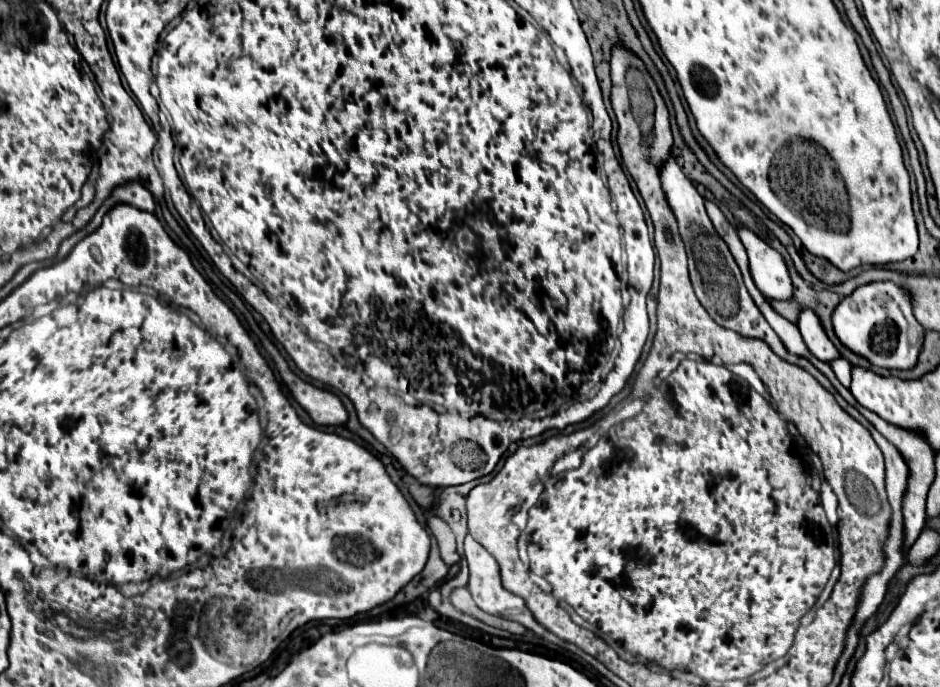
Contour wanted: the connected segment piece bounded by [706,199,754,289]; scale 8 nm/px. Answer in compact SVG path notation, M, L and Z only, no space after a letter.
M706 199L706 211L708 211L708 217L712 219L716 231L720 233L720 237L724 237L724 241L728 243L728 247L730 247L730 251L732 251L732 255L734 255L734 259L736 259L736 263L738 263L738 267L740 267L740 271L744 275L746 289L752 289L754 281L752 281L752 275L750 275L750 269L748 269L748 255L746 255L746 249L744 249L736 229L726 221L724 213L718 209L718 205L714 201Z

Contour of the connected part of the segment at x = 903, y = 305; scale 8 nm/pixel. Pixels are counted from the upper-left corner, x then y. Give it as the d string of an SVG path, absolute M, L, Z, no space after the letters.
M892 281L868 283L844 297L832 315L838 339L854 353L866 357L870 363L886 369L910 369L918 359L924 341L924 327L914 317L912 295L908 289Z

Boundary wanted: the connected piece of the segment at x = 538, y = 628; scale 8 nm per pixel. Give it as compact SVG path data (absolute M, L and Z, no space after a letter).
M466 535L466 539L464 539L464 553L466 553L466 559L468 559L468 567L470 567L468 591L472 593L476 605L478 605L482 611L492 613L492 615L498 615L498 617L504 617L504 619L510 619L510 621L518 621L518 623L522 623L526 629L534 631L538 637L542 637L542 639L546 639L546 641L552 641L552 643L556 643L556 645L560 645L560 647L564 647L564 649L568 649L568 651L580 655L581 659L586 659L586 661L590 659L588 653L584 653L582 649L578 649L578 647L572 645L572 643L562 641L560 637L556 637L554 633L550 633L548 629L544 629L540 623L536 623L536 619L532 617L532 613L526 609L524 601L522 601L518 595L514 595L514 593L510 593L510 591L506 591L506 589L502 587L496 559L494 559L482 545L478 545L478 543L472 539L472 535Z

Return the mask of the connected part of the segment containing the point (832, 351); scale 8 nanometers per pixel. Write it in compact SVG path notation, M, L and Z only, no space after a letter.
M802 309L798 315L798 327L800 327L800 333L802 333L802 337L804 337L808 349L814 357L818 357L820 361L840 359L840 351L826 335L824 325L822 325L820 317L816 315L816 311Z

